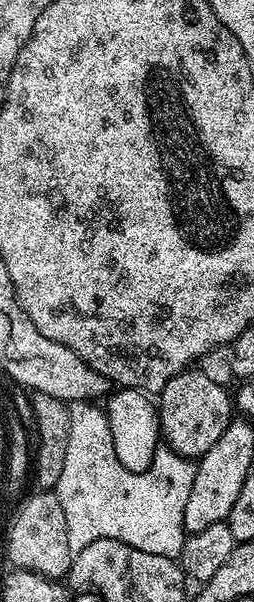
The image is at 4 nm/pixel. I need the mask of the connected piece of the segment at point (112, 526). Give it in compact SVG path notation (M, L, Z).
M71 401L68 406L71 439L67 439L67 459L63 462L63 475L59 475L55 492L67 519L70 549L82 549L95 543L95 539L115 539L139 551L151 551L151 555L180 558L187 536L183 527L183 507L187 507L187 495L191 495L196 464L188 457L180 457L173 449L161 447L148 469L141 473L127 471L115 455L115 443L111 439L111 427L104 408L91 401Z

